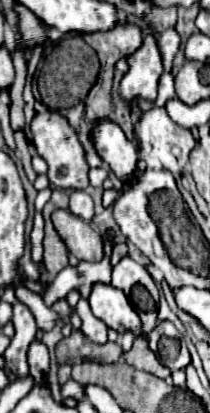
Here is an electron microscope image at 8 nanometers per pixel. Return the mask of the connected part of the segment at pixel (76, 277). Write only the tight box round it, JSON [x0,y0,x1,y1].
[44,230,114,306]

